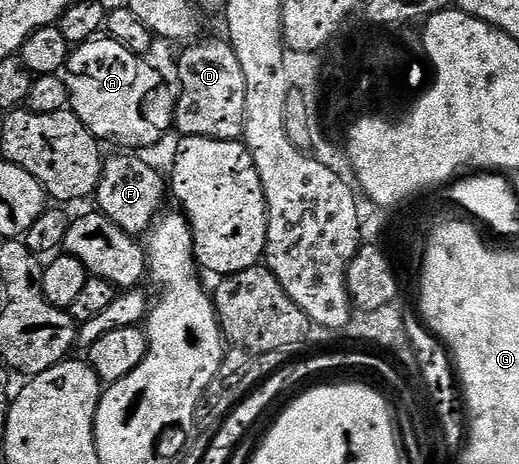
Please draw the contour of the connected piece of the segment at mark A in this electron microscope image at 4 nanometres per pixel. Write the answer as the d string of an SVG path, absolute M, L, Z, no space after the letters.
M94 37L74 46L63 68L69 91L68 110L83 121L97 140L118 143L121 149L153 147L175 127L174 88L172 91L164 77L141 59L144 58L124 47L120 39Z

